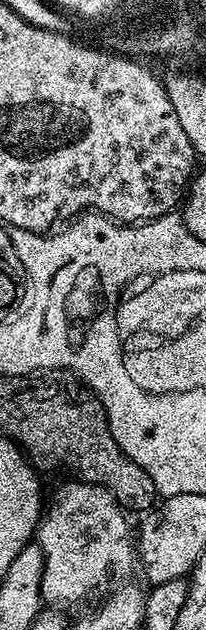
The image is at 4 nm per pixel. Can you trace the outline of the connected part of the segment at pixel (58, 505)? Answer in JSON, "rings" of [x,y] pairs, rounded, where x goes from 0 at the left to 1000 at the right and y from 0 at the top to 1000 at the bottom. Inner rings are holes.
{"rings":[[[354,765],[291,768],[262,787],[238,787],[175,844],[209,875],[204,948],[243,960],[427,949],[529,922],[549,906],[602,905],[612,894],[646,895],[660,887],[617,813],[549,783],[490,767]]]}

